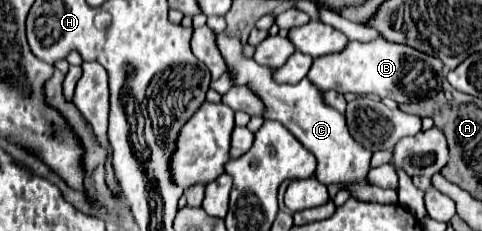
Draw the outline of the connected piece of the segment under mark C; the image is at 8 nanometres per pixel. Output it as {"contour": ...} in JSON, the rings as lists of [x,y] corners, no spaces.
{"contour":[[[209,17],[207,19],[209,29],[215,33],[215,43],[227,63],[227,71],[231,75],[233,85],[247,85],[265,105],[263,119],[279,121],[283,123],[315,157],[317,157],[317,173],[315,177],[323,185],[339,183],[345,191],[349,191],[355,199],[367,201],[367,203],[395,204],[398,202],[397,191],[375,187],[367,181],[367,173],[371,169],[371,151],[363,149],[351,135],[345,123],[345,115],[337,109],[329,107],[323,101],[323,93],[305,77],[295,85],[281,85],[273,81],[273,67],[265,67],[255,63],[255,59],[243,55],[243,43],[239,37],[229,35],[227,23],[223,17]]]}

